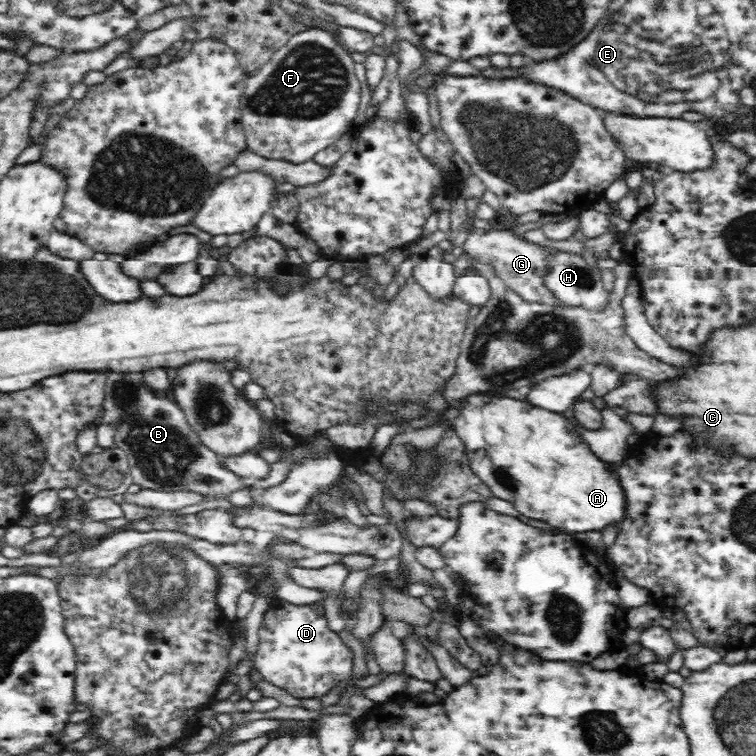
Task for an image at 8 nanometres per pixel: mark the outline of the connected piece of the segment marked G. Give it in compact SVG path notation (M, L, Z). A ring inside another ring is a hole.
M474 228L472 232L468 232L468 238L464 242L463 249L473 259L479 263L491 264L497 271L497 275L505 280L522 299L528 302L544 303L544 304L560 304L550 290L547 290L542 283L542 274L546 272L546 254L547 247L530 243L521 237L517 237L508 229L483 230Z

